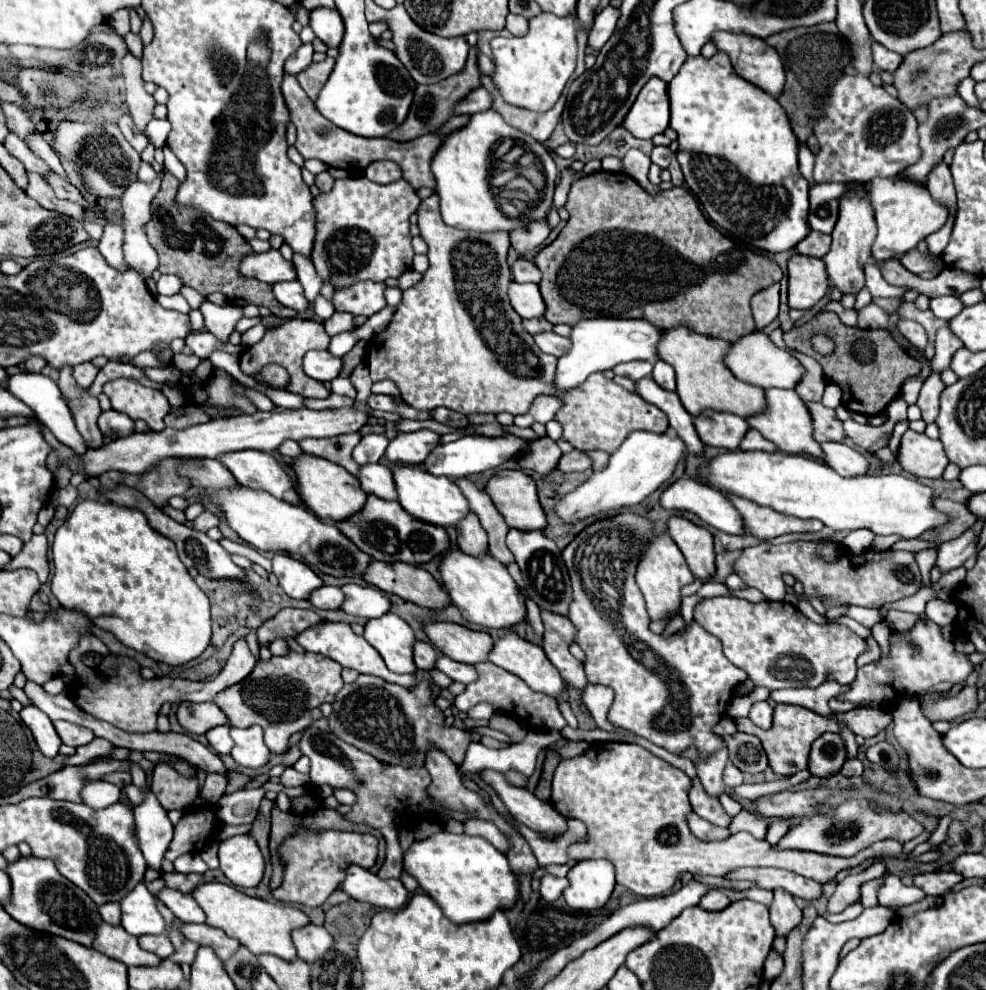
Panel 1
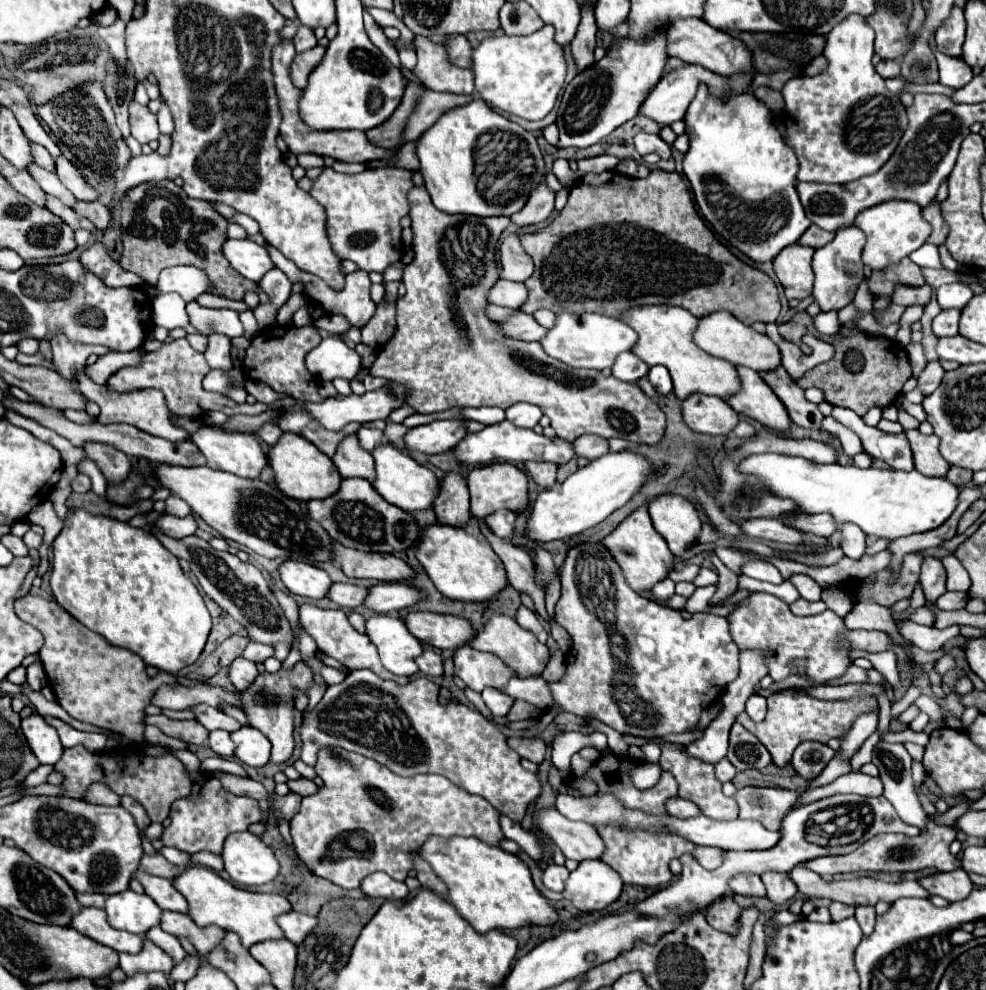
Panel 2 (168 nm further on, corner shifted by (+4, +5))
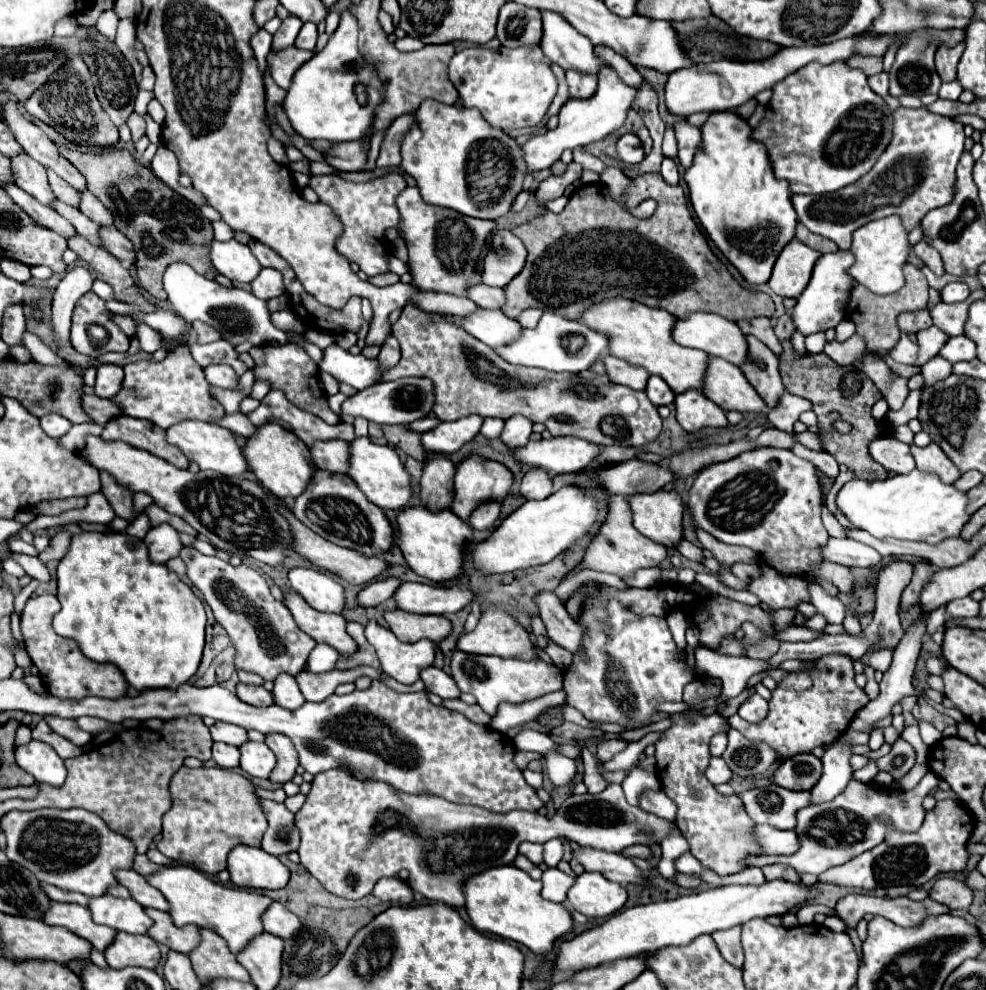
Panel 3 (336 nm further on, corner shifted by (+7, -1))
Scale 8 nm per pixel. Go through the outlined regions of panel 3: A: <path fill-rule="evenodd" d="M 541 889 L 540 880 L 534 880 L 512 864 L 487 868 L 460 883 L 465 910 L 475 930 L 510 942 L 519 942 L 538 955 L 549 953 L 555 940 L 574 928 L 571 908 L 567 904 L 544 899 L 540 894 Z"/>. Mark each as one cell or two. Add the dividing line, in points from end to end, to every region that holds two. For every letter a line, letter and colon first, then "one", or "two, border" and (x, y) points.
A: one

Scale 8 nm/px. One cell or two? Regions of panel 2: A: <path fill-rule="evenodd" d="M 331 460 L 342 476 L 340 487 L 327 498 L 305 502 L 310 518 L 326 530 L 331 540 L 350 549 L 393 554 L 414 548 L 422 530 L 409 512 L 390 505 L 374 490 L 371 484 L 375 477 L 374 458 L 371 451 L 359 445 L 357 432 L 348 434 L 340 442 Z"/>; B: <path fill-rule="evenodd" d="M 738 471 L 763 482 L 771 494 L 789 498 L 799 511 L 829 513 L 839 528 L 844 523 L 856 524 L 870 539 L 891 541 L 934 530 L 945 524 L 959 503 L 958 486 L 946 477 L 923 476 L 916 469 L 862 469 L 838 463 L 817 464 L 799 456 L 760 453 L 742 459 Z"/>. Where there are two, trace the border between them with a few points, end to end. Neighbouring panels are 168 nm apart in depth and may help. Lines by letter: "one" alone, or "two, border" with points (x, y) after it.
A: two, border (342, 478), (363, 477), (370, 483)
B: one

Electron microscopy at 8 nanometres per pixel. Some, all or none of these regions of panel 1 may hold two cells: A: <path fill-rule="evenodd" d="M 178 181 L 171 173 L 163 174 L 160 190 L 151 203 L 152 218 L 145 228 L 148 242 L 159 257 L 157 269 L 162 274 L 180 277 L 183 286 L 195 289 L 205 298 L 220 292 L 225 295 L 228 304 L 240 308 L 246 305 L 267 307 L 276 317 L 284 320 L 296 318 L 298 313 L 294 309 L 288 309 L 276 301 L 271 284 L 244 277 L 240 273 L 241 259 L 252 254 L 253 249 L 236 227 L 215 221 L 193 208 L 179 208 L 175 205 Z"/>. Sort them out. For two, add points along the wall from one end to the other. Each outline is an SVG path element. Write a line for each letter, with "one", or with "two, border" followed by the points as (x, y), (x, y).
A: one

